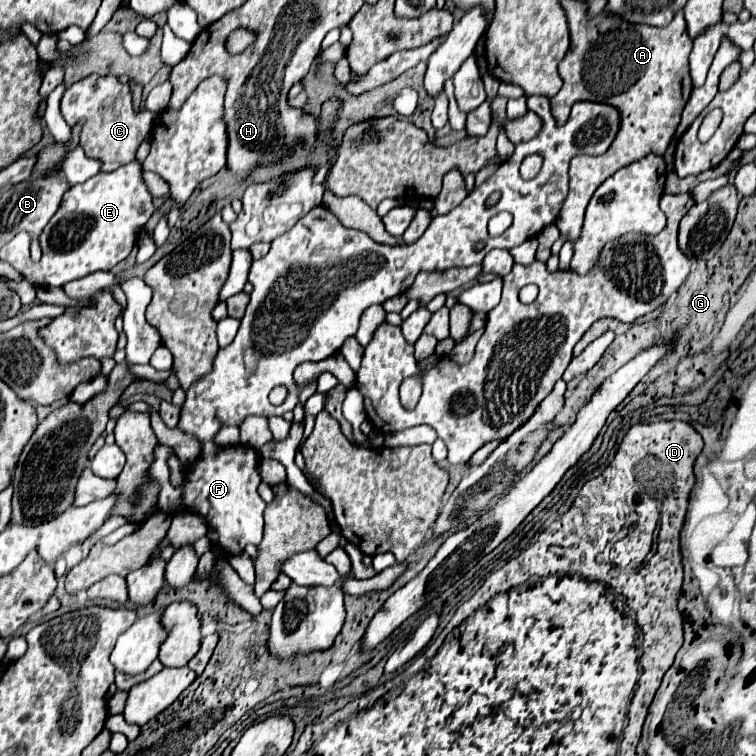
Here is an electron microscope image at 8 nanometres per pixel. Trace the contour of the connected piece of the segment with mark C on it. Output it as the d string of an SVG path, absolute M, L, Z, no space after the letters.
M91 74L73 84L63 94L60 110L69 126L73 126L77 120L85 120L81 130L81 148L89 158L99 158L103 162L101 170L115 170L127 162L133 162L139 144L147 138L153 128L153 120L157 118L157 114L147 110L135 114L129 84L119 82L112 75Z

